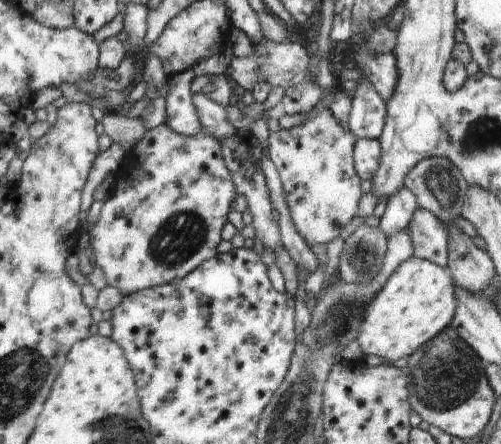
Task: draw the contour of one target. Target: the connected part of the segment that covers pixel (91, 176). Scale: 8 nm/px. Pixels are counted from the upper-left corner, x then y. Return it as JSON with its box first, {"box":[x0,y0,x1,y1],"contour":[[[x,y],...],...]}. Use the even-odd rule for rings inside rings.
{"box":[79,143,125,225],"contour":[[[112,143],[111,146],[94,159],[92,168],[88,173],[85,185],[81,192],[81,209],[79,212],[80,222],[82,225],[86,224],[86,217],[90,205],[93,203],[92,194],[96,192],[96,188],[102,184],[102,181],[108,177],[109,174],[114,174],[120,163],[122,162],[125,152],[118,143]]]}

